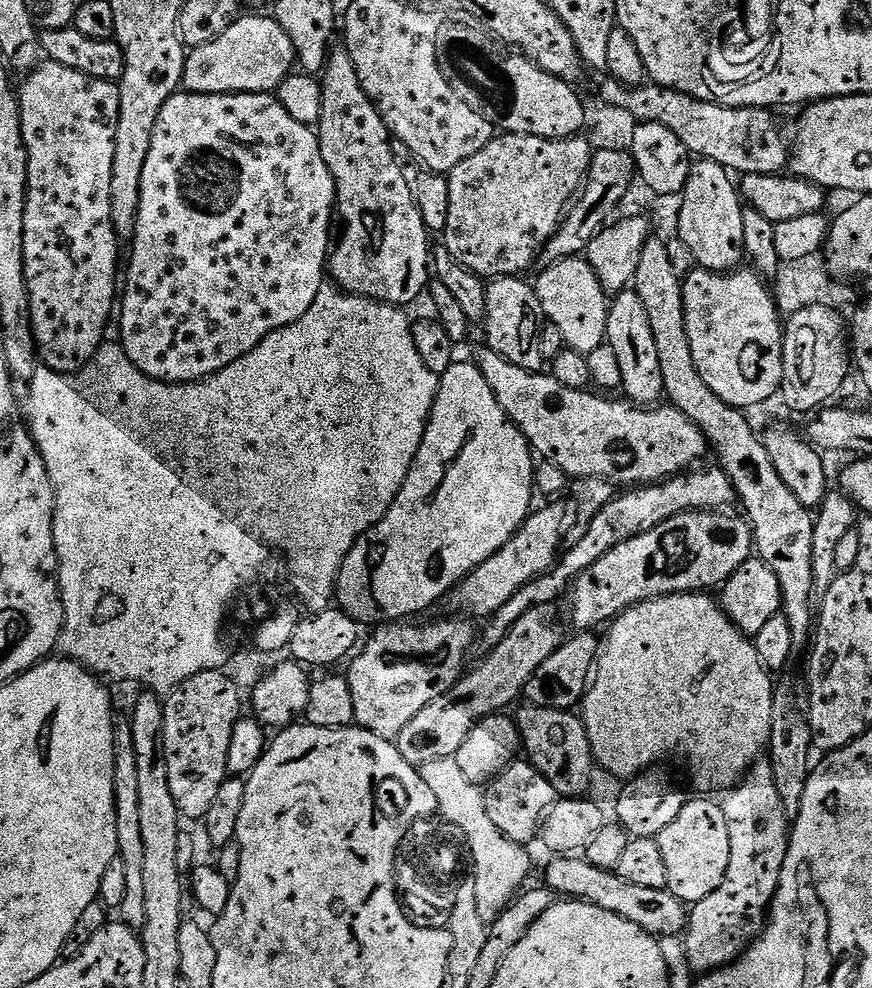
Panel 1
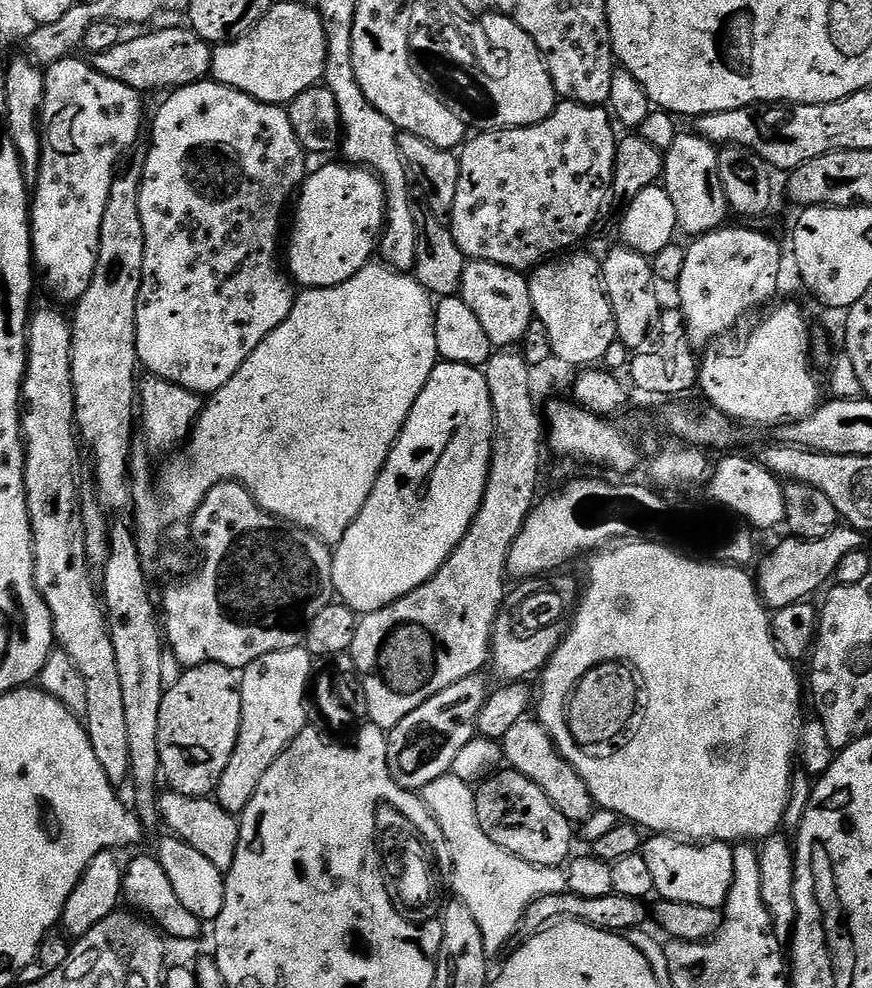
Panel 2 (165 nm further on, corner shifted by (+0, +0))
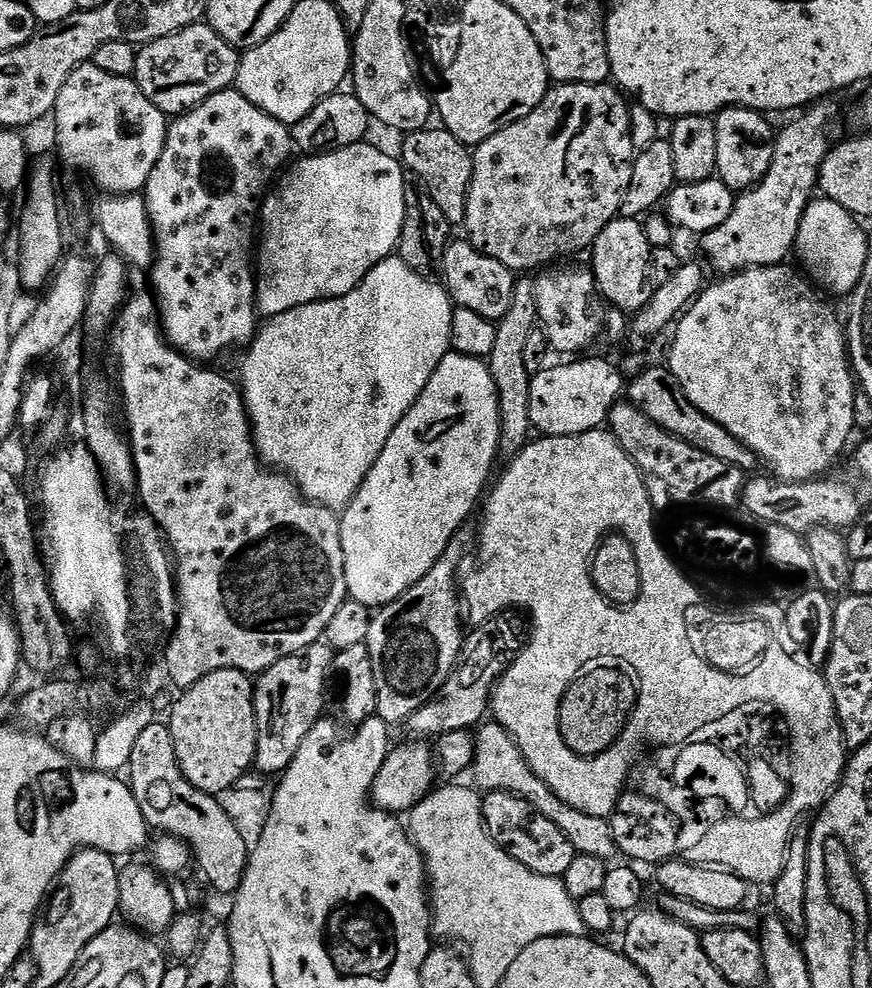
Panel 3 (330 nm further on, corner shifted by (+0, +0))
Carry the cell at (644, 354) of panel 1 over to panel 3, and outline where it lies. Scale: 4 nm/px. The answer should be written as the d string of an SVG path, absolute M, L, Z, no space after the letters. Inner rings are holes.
M611 220L593 242L590 249L590 269L596 278L599 295L608 304L612 303L609 305L615 311L635 314L644 309L646 302L652 300L653 289L649 287L647 280L647 267L652 249L653 246L646 238L640 220Z

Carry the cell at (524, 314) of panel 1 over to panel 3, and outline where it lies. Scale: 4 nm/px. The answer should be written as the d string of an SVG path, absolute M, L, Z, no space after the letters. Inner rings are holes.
M456 238L449 243L442 265L442 283L456 308L474 310L482 318L499 322L510 308L516 282L517 277L510 269L482 254L467 239Z

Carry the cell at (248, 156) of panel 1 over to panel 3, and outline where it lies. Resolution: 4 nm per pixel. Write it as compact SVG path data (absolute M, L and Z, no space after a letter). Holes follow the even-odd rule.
M238 90L214 94L210 98L206 98L206 102L202 102L197 108L191 108L184 115L175 117L169 123L168 137L166 138L166 146L162 150L162 158L158 158L158 166L154 166L146 186L142 189L142 195L144 204L148 208L148 216L152 220L152 227L158 245L158 255L150 269L150 275L152 275L153 288L151 288L151 291L154 293L160 326L164 333L164 339L173 348L180 351L183 356L188 357L189 360L212 362L208 360L222 355L227 348L236 348L239 344L247 346L256 339L258 313L256 310L254 245L258 240L260 206L266 193L273 187L274 181L281 175L282 169L289 163L288 155L291 152L294 152L294 145L289 125L278 122L278 118L270 118L270 114L258 110L258 106L250 103Z

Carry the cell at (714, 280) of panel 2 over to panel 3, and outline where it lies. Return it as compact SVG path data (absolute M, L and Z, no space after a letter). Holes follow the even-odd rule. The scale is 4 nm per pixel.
M817 102L793 115L784 129L775 133L775 144L773 146L773 162L770 163L769 172L762 178L757 186L743 191L736 196L736 205L731 211L730 218L710 230L702 236L700 248L704 251L703 259L721 277L732 275L733 272L745 272L747 268L761 268L771 264L784 264L787 256L793 255L796 247L796 235L798 226L802 222L802 214L808 203L814 199L814 193L818 188L820 178L820 167L826 158L832 136L832 123L836 120L840 108L832 102Z

